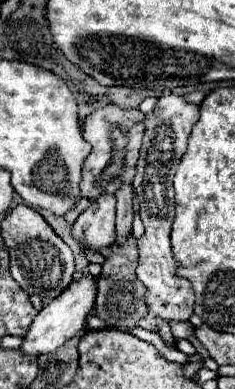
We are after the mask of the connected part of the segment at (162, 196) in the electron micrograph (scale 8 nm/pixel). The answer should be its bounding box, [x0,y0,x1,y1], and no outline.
[132,95,200,331]

